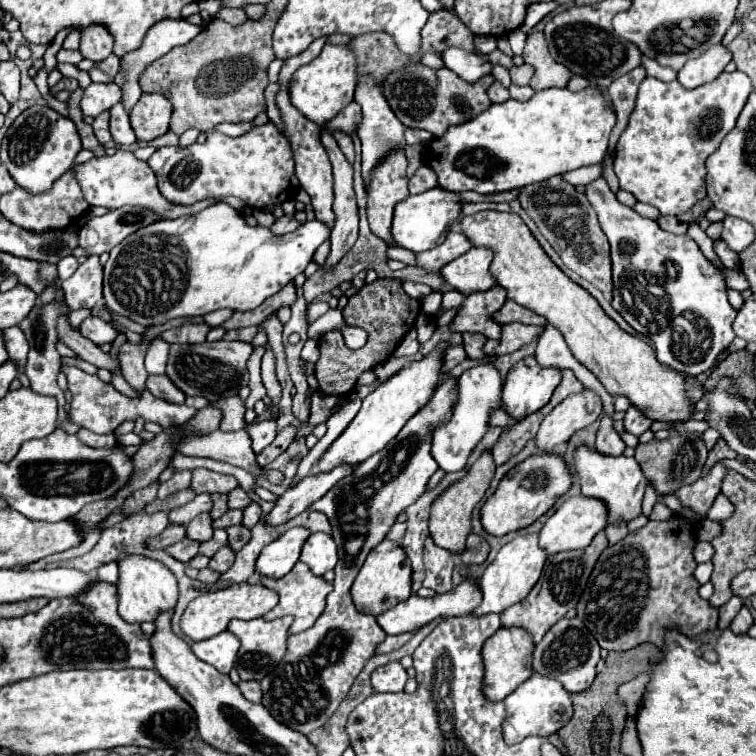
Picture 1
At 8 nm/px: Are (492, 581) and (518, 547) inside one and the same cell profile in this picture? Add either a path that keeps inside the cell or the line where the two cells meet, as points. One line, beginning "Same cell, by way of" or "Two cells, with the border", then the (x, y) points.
Same cell, by way of (510, 569)

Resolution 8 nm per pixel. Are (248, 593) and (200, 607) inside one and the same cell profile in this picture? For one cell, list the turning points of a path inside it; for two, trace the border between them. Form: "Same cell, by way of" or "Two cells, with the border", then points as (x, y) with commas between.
Same cell, by way of (222, 601)

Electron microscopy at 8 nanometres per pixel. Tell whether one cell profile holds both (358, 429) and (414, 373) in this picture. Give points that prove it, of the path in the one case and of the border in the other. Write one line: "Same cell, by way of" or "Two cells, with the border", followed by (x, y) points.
Same cell, by way of (387, 405)

